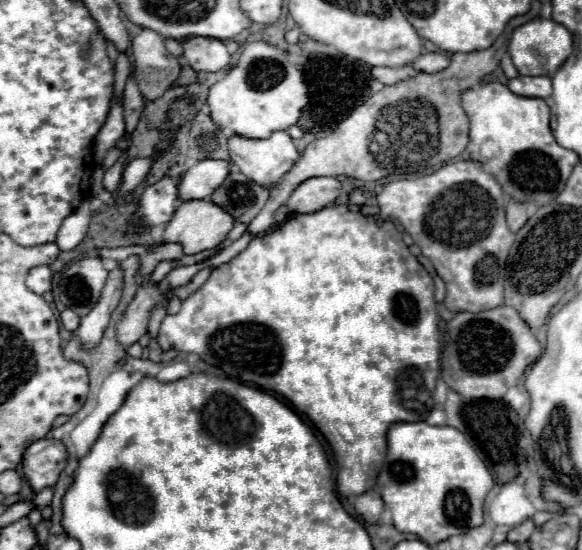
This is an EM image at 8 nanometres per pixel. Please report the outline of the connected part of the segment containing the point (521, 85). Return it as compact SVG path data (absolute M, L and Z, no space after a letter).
M518 76L508 82L510 92L530 98L548 98L552 94L552 80L548 76Z

